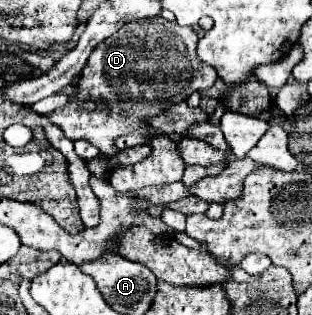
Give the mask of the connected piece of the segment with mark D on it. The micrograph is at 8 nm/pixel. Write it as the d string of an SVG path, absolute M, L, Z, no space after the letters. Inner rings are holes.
M163 17L141 19L123 25L115 35L101 41L89 55L81 91L77 97L71 97L69 105L49 113L47 117L61 125L63 133L69 139L87 139L103 155L117 153L113 141L119 135L127 135L137 127L145 127L145 117L157 115L159 111L185 101L193 91L207 91L217 81L215 69L197 69L197 33L195 29L181 27L179 23L167 21ZM101 97L107 103L107 111L95 109L85 111L79 103L95 101Z

